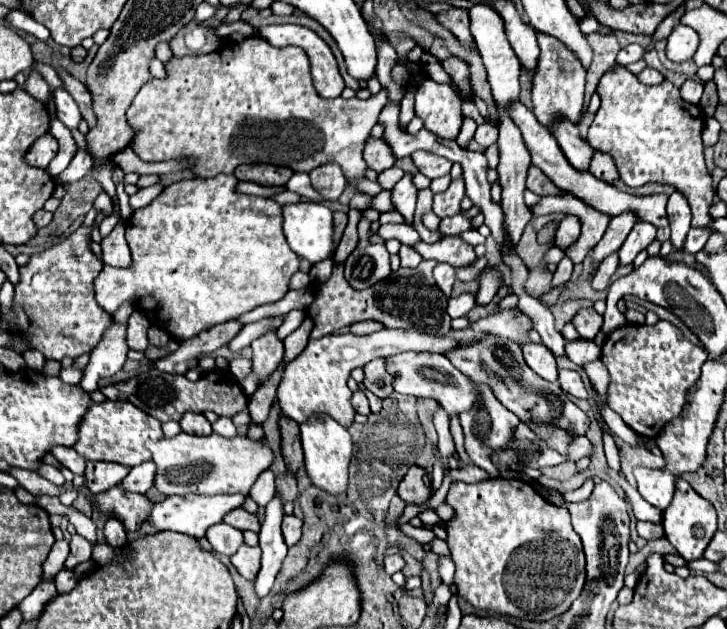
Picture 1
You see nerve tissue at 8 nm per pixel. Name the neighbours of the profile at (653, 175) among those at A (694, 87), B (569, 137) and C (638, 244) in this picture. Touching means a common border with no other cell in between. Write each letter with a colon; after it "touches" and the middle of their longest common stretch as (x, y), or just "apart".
A: touches (685, 99)
B: touches (590, 145)
C: apart

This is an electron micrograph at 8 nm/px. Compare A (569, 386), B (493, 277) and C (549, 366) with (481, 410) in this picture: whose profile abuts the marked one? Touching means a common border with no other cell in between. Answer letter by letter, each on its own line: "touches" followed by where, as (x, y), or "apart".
A: apart
B: apart
C: apart

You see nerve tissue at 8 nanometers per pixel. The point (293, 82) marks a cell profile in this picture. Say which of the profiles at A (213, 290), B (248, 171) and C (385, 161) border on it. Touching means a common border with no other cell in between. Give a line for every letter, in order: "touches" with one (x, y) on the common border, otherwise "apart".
A: touches (212, 176)
B: touches (265, 163)
C: touches (363, 151)

